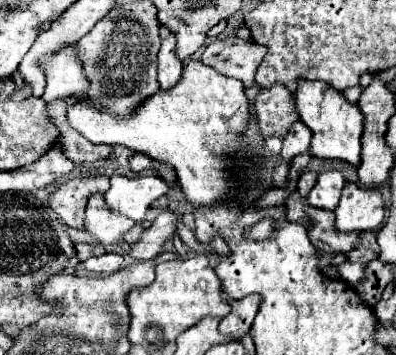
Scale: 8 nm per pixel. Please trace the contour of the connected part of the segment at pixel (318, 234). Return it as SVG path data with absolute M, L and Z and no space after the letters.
M293 192L287 200L287 222L301 224L313 246L325 252L349 252L361 242L361 232L345 234L335 228L335 214L331 210L319 210L305 204L299 192Z

